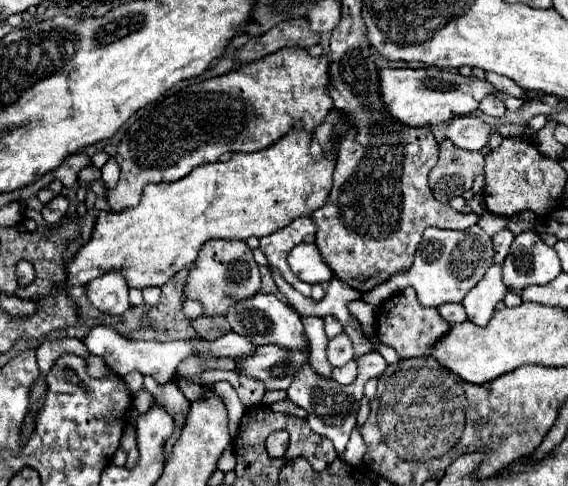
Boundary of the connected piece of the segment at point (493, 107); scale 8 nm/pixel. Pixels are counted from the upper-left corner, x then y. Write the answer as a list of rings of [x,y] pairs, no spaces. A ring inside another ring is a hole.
[[[486,96],[482,102],[480,102],[480,110],[484,112],[484,114],[490,114],[490,116],[504,116],[504,112],[506,112],[506,106],[504,106],[504,102],[500,102],[498,98],[492,98],[492,96]]]

